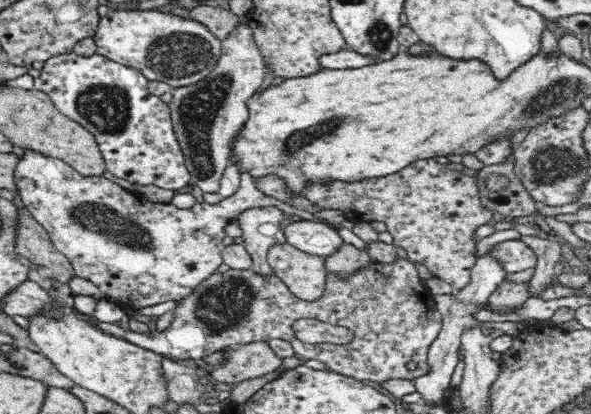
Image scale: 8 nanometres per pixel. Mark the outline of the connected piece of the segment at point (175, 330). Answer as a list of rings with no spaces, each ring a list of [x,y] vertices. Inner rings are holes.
[[[396,257],[389,263],[371,262],[365,267],[353,270],[347,279],[338,273],[327,271],[325,291],[317,301],[303,301],[297,298],[275,274],[262,275],[252,268],[229,268],[227,271],[216,272],[209,275],[205,281],[201,281],[193,289],[193,293],[183,297],[183,301],[176,306],[174,320],[165,331],[141,334],[131,330],[122,330],[116,323],[99,322],[93,316],[91,316],[91,320],[105,332],[123,337],[143,349],[149,349],[159,355],[167,356],[169,359],[206,360],[216,352],[220,353],[234,344],[283,338],[292,344],[294,355],[297,358],[301,358],[303,361],[317,359],[323,362],[327,368],[354,377],[359,381],[376,381],[380,384],[389,379],[414,380],[428,373],[427,353],[430,345],[441,331],[442,317],[436,310],[434,294],[424,285],[424,280],[419,277],[415,265],[403,257]],[[298,319],[317,319],[331,325],[347,327],[352,332],[352,338],[349,343],[344,343],[345,345],[303,343],[291,331],[293,321]],[[408,361],[415,361],[419,364],[415,371],[408,371],[405,368]]]

